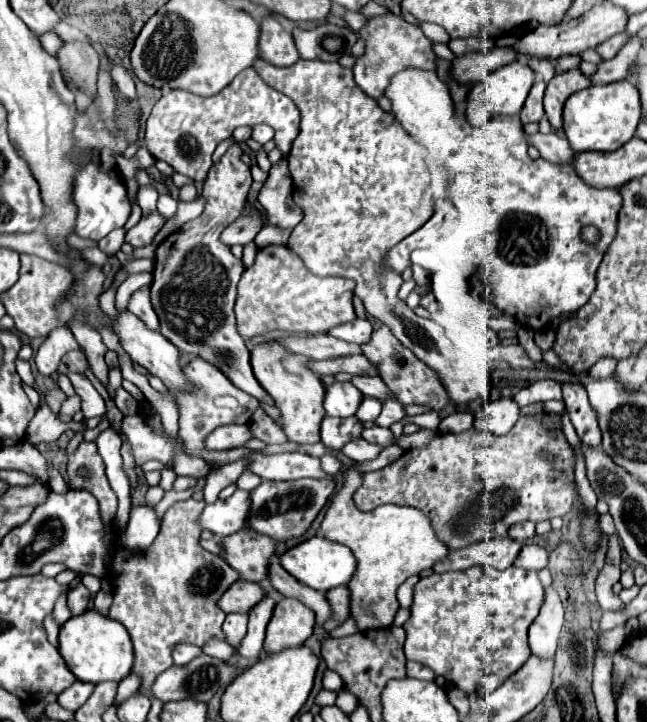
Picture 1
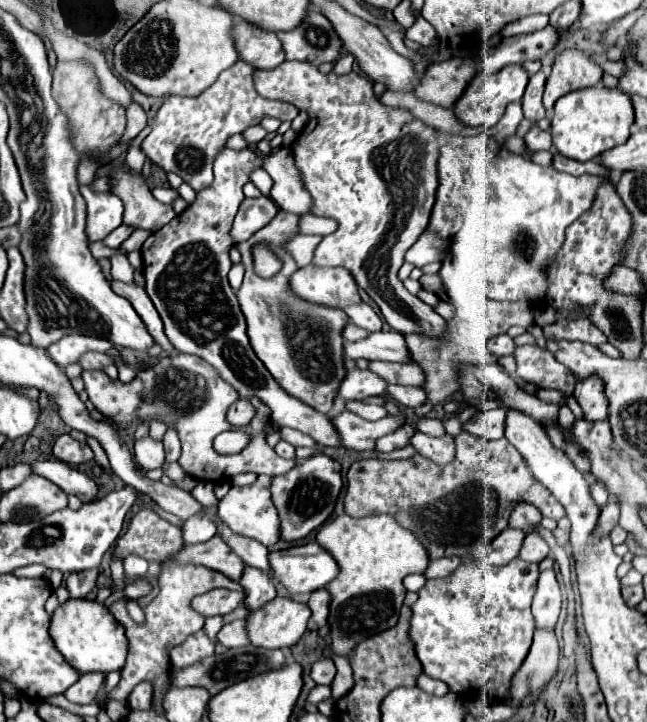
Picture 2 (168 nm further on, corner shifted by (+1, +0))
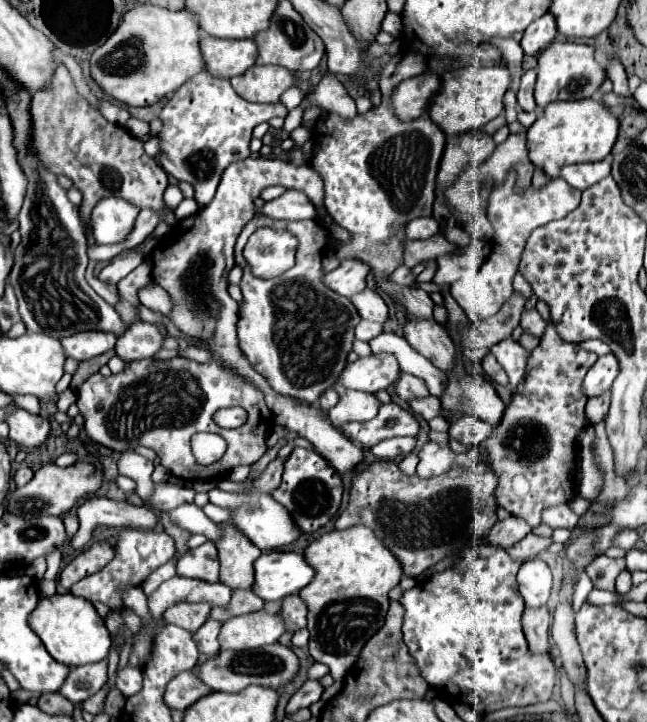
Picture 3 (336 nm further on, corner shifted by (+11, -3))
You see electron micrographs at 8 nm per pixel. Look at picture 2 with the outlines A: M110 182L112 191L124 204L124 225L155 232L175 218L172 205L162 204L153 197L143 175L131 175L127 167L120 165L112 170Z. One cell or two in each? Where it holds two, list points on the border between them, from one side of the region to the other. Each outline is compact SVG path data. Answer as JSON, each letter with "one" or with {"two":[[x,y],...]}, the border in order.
{"A":"one"}

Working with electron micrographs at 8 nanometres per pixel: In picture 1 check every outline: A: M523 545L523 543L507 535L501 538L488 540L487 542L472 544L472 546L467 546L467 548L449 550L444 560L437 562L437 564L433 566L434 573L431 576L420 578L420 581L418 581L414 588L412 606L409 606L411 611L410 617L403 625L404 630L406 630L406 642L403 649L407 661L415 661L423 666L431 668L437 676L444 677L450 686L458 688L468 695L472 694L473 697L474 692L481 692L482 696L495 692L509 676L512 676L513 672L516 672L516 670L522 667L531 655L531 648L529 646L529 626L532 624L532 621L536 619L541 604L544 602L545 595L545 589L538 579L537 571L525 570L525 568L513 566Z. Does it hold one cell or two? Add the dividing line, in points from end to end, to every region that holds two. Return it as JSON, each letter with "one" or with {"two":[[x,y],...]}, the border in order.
{"A":{"two":[[512,565],[501,570],[476,564],[462,570],[434,573]]}}

